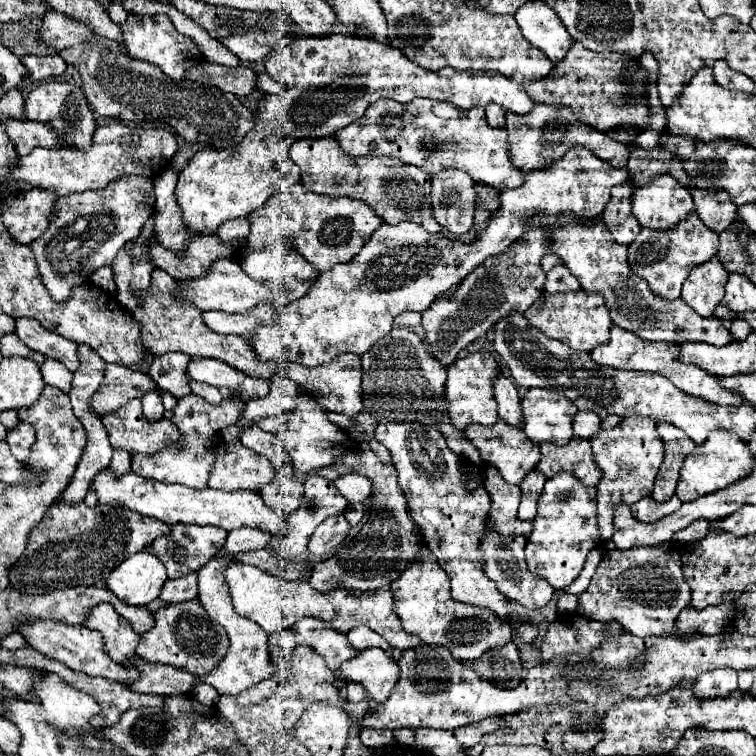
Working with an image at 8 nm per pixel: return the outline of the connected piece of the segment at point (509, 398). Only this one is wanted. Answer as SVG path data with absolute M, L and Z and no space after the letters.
M500 375L494 385L496 391L496 401L498 401L498 415L502 421L508 425L518 425L522 427L524 423L524 413L520 409L520 395L510 379Z

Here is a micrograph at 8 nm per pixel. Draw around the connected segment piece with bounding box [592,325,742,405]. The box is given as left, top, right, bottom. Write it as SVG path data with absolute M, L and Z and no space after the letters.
M612 327L610 329L610 341L606 345L600 345L592 351L592 359L598 365L608 365L614 369L640 369L640 371L650 371L650 373L658 373L664 375L666 379L670 379L678 389L682 389L684 393L690 393L694 397L702 397L710 403L718 403L718 405L742 405L740 395L734 395L726 389L722 389L720 379L706 373L704 369L696 367L696 365L686 365L680 361L680 345L676 343L652 343L652 341L644 341L640 337L636 337L634 333L622 329L622 327Z

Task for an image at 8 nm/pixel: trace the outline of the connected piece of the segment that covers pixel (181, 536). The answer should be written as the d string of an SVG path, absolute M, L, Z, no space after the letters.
M174 525L172 533L166 537L158 537L152 543L152 551L154 555L164 563L168 577L170 579L178 579L184 577L192 571L198 571L200 565L206 565L222 547L226 541L226 531L224 529L216 529L216 527L196 527L196 525Z

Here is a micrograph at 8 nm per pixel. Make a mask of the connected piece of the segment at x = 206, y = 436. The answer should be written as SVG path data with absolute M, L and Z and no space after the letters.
M198 395L180 399L174 409L172 423L184 433L182 449L176 451L174 447L164 447L160 453L156 453L152 457L136 455L136 457L132 457L132 471L140 473L140 477L156 479L160 483L180 483L180 485L194 487L194 489L206 487L208 475L212 471L214 447L216 447L210 441L210 437L216 435L218 431L234 425L240 419L242 411L244 411L244 401L240 401L240 399L224 399L222 405L210 405L208 401L204 401Z

